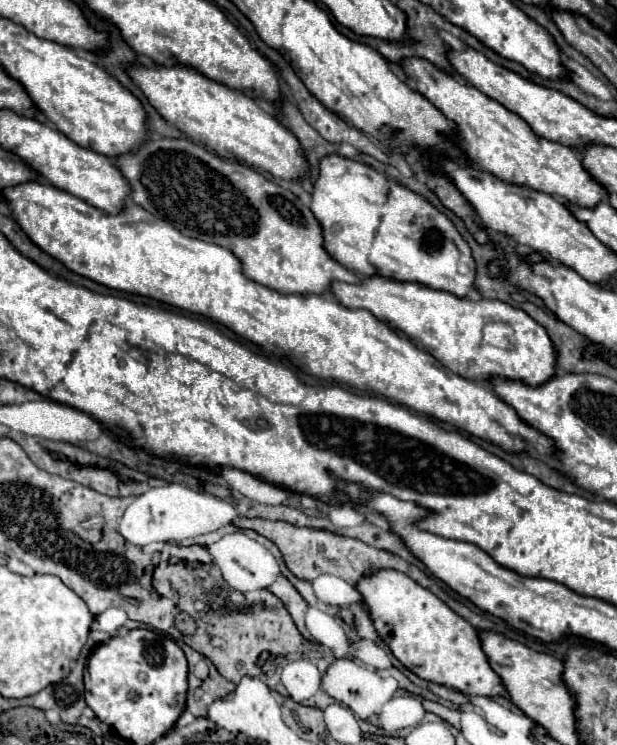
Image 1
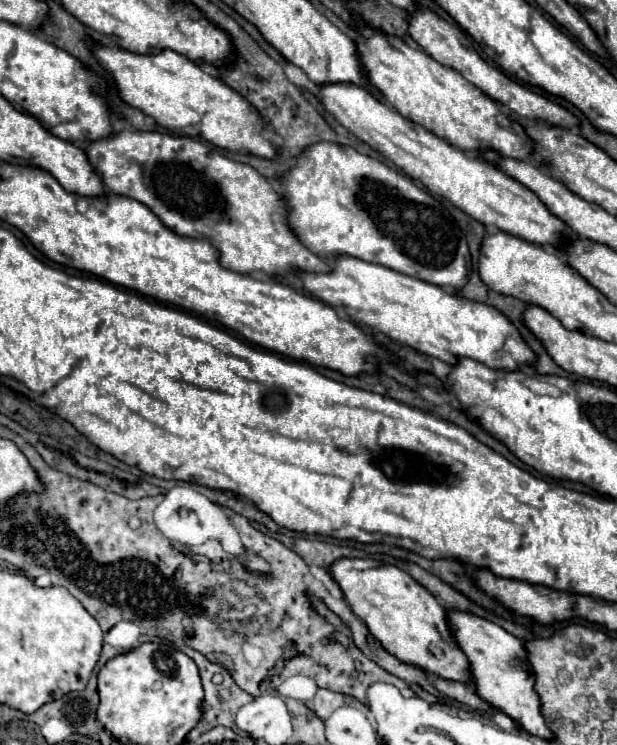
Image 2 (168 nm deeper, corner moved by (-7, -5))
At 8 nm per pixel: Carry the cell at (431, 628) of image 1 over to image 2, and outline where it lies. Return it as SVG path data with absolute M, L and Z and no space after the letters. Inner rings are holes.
M342 557L328 567L328 573L342 589L344 599L352 607L354 615L360 617L368 625L370 633L384 645L384 649L388 649L392 655L400 657L402 661L408 661L410 665L416 665L416 667L420 667L428 673L434 673L442 679L468 683L470 681L468 661L464 661L464 653L460 653L460 647L456 645L456 641L452 641L452 631L448 629L448 623L444 617L446 615L444 607L422 585L416 585L416 581L412 581L412 577L408 577L408 573L400 571L394 565L370 567L370 561L372 559L346 559L346 557Z

